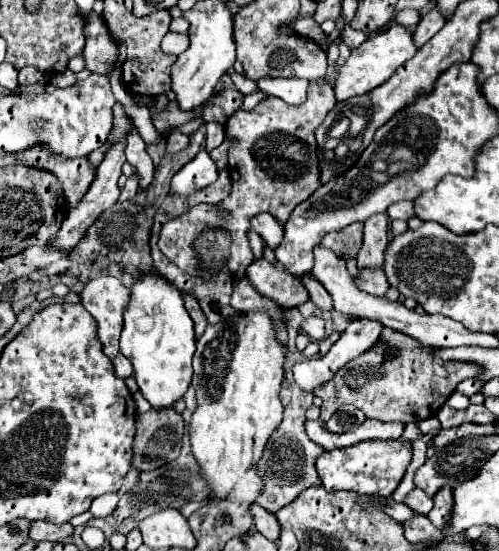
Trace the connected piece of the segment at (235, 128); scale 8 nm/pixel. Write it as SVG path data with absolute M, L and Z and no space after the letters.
M310 83L306 103L298 107L288 105L278 97L266 97L252 111L238 109L226 121L226 135L238 139L238 145L234 145L228 153L232 193L216 205L196 205L176 219L170 219L160 231L160 251L172 263L178 261L182 271L192 273L196 271L192 253L192 241L196 233L206 225L224 227L232 235L227 266L235 279L243 279L248 265L254 260L247 238L250 229L248 219L260 211L272 211L280 223L286 223L290 211L298 203L306 201L320 185L320 159L314 131L336 103L334 89L328 83Z

